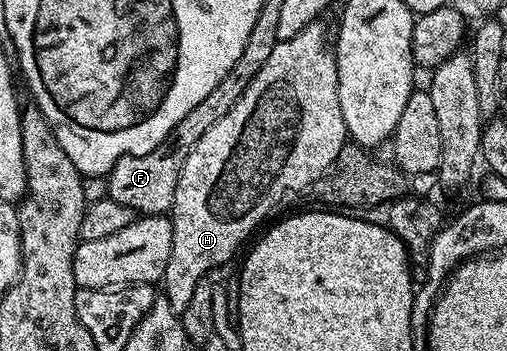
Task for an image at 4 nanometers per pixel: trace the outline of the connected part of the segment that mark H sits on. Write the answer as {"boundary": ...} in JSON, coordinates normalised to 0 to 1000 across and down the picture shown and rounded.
{"boundary":[[[629,57],[611,63],[586,91],[586,103],[546,123],[531,171],[515,182],[515,205],[499,217],[467,296],[460,296],[460,308],[452,308],[452,319],[444,319],[444,330],[436,330],[436,342],[389,399],[381,433],[373,433],[333,601],[341,718],[333,718],[333,752],[325,752],[318,795],[320,846],[333,855],[333,877],[341,877],[345,895],[359,900],[365,866],[373,866],[381,843],[381,821],[410,789],[414,769],[444,755],[471,709],[481,709],[479,687],[513,652],[511,630],[564,553],[613,536],[645,493],[673,422],[688,405],[680,330],[673,330],[673,285],[665,274],[661,145],[649,128],[649,108],[645,120],[645,85],[637,68]]]}

